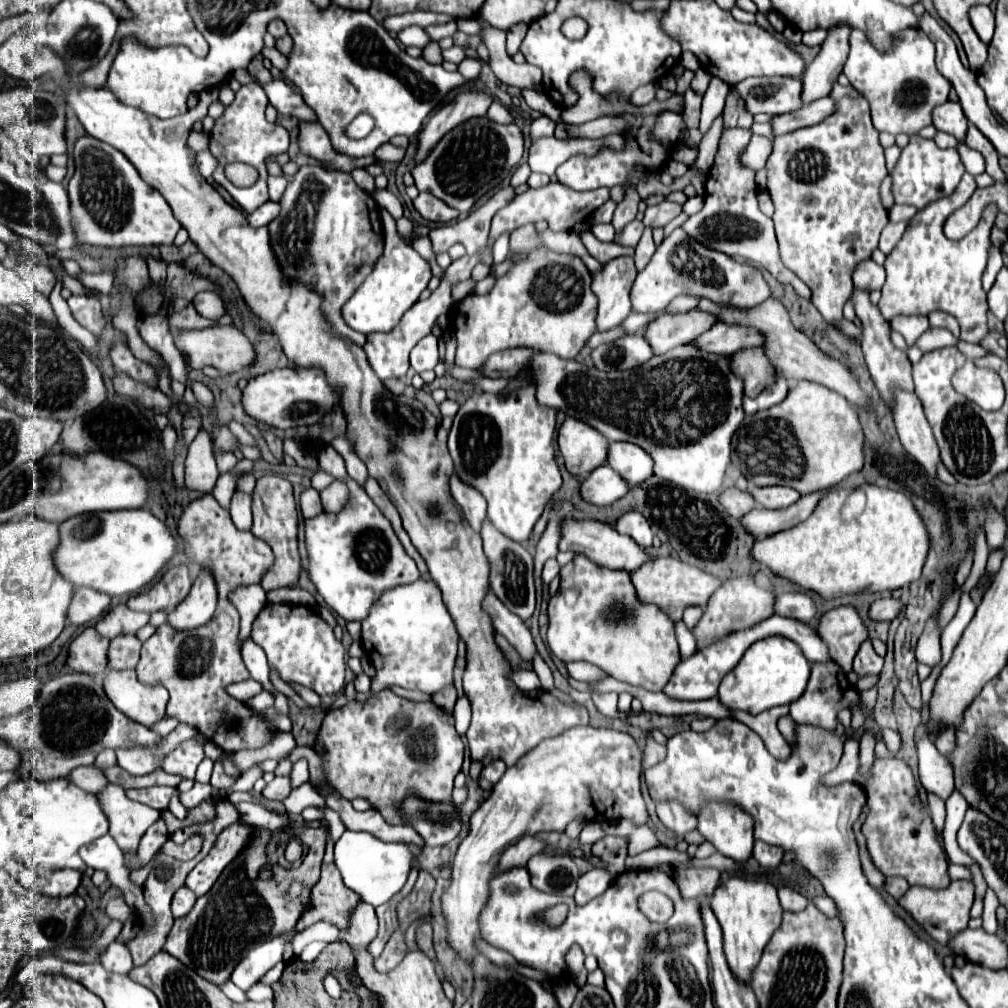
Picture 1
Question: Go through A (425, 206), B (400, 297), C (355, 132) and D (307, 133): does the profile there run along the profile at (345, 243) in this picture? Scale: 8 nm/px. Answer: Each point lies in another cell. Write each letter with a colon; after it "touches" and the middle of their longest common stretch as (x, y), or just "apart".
A: apart
B: touches (363, 280)
C: apart
D: touches (330, 170)

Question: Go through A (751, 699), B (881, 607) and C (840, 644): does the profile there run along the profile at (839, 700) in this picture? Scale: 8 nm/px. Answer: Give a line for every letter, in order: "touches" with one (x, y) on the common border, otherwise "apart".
A: touches (805, 686)
B: apart
C: touches (838, 665)

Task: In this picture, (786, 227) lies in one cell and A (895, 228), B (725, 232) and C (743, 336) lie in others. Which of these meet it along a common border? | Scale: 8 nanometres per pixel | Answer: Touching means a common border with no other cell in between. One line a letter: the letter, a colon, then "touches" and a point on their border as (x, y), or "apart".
A: touches (880, 234)
B: touches (786, 265)
C: apart

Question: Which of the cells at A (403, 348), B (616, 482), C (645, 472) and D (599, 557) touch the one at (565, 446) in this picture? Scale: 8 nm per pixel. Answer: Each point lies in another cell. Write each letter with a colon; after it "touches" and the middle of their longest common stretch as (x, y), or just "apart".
A: apart
B: touches (593, 470)
C: touches (607, 451)
D: apart

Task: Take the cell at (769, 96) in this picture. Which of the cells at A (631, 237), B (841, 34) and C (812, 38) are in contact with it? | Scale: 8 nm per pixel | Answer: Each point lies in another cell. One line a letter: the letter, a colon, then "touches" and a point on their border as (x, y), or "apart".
A: apart
B: touches (801, 91)
C: apart

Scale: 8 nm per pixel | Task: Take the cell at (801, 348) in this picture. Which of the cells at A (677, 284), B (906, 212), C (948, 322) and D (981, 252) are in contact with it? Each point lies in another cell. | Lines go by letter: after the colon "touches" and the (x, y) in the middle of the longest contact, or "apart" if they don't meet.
A: touches (733, 306)
B: apart
C: apart
D: apart

